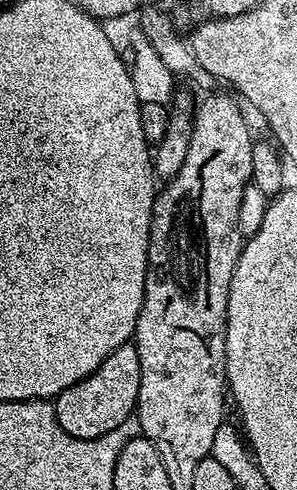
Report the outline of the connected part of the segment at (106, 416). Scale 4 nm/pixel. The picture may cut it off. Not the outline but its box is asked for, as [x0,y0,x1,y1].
[55,343,142,440]

